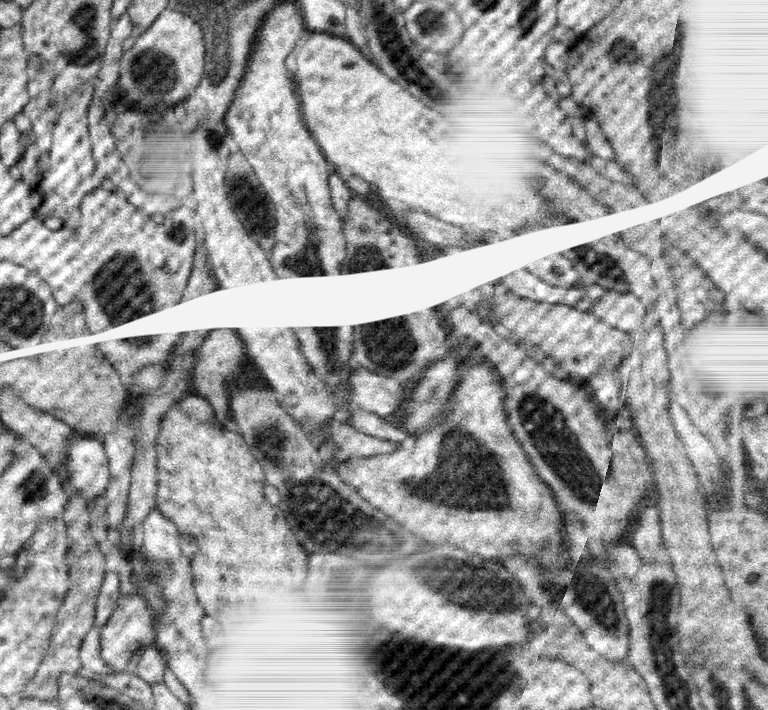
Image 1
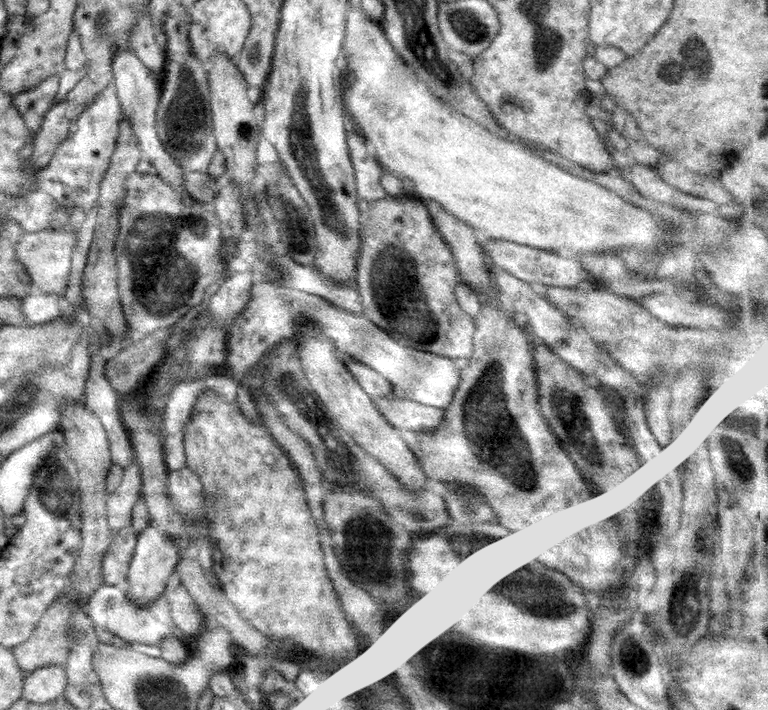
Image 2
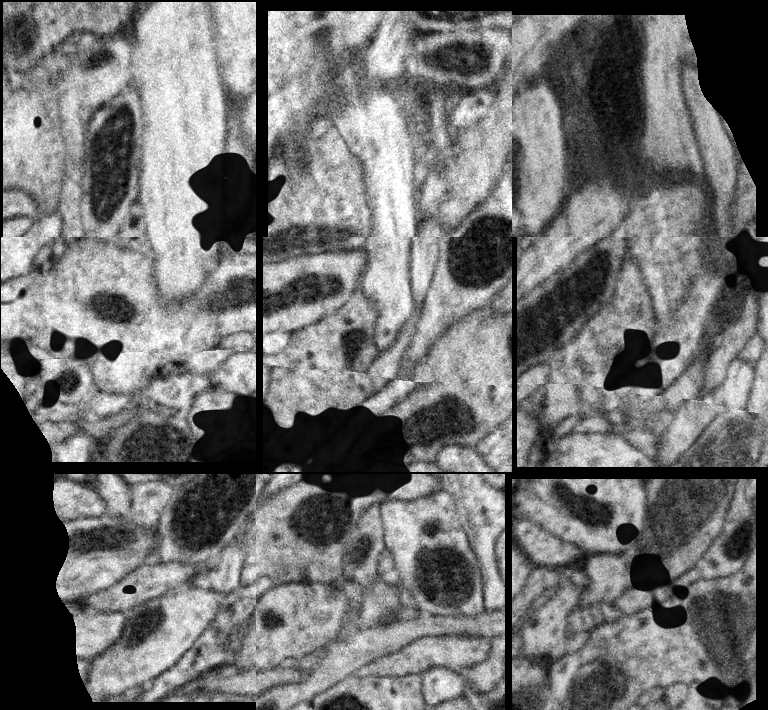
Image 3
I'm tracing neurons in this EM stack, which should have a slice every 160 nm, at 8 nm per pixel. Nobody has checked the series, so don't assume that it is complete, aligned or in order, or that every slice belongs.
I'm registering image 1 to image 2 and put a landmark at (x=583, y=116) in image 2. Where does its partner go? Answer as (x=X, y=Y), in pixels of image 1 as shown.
(x=549, y=108)

